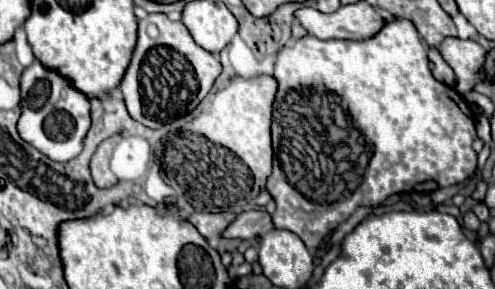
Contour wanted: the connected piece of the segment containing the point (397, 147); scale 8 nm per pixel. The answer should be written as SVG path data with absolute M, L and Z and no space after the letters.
M396 19L392 23L386 23L382 27L380 35L376 35L372 39L364 39L364 41L340 41L340 39L322 41L322 39L316 39L314 35L306 35L278 51L274 79L278 81L278 95L276 95L276 103L274 103L274 115L272 115L274 171L266 185L268 193L272 195L272 199L276 203L272 221L274 221L276 229L286 229L286 231L296 233L310 251L314 251L328 233L332 233L340 223L344 223L362 205L380 205L390 195L404 193L404 191L432 193L440 187L450 187L450 185L464 181L476 169L476 151L472 149L472 143L476 139L474 113L468 107L466 99L462 95L458 95L454 87L448 87L434 79L434 75L428 67L426 49L418 37L418 31L406 19Z

